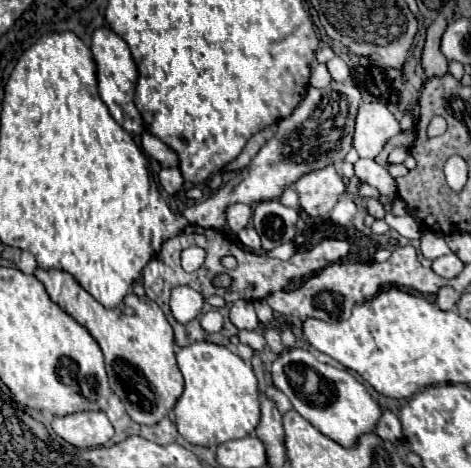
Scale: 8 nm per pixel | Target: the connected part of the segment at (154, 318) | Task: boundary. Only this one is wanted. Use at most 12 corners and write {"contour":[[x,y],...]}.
{"contour":[[35,268],[103,350],[111,390],[153,426],[183,390],[157,302],[101,306],[69,272]]}

